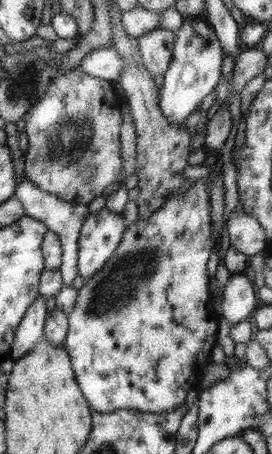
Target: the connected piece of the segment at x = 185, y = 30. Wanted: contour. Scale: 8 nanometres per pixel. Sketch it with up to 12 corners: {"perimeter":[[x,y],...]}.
{"perimeter":[[201,16],[175,31],[159,107],[182,127],[223,77]]}

